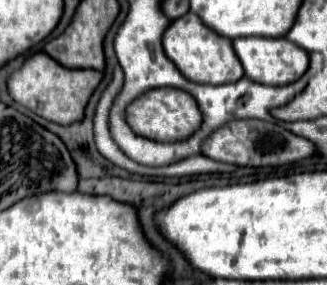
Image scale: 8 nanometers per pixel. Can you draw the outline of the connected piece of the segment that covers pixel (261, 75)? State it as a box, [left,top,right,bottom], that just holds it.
[232,36,308,86]

